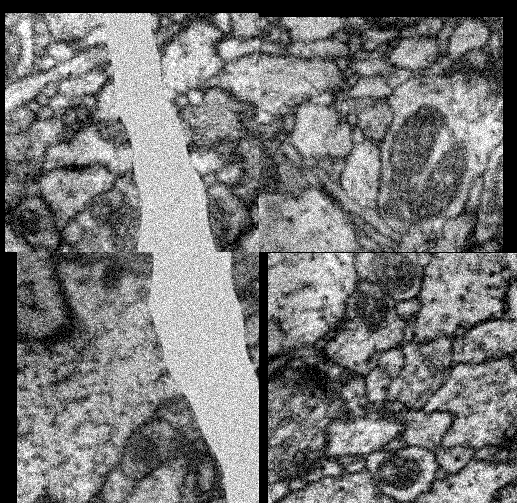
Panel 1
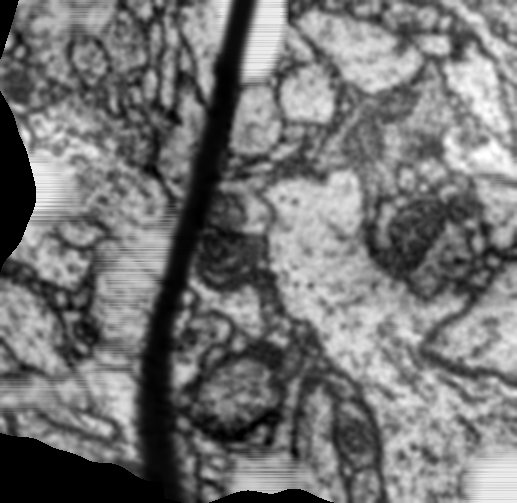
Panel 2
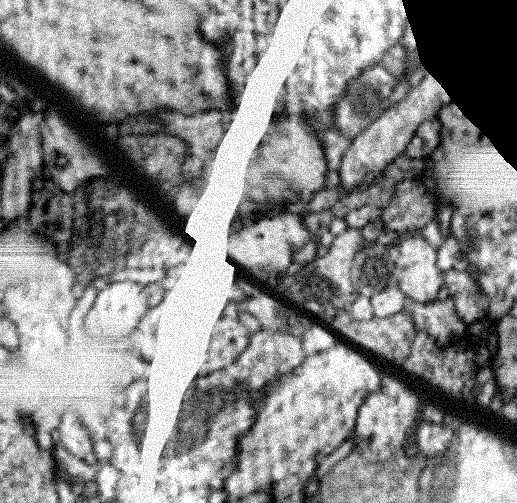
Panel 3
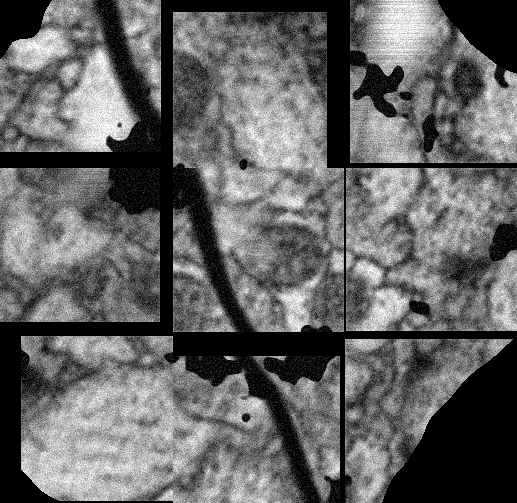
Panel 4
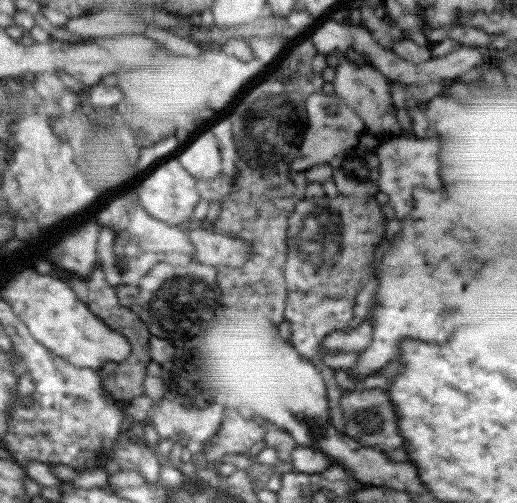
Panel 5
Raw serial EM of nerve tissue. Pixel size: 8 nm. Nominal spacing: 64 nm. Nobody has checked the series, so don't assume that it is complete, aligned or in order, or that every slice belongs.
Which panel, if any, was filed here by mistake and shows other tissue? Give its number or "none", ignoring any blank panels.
none

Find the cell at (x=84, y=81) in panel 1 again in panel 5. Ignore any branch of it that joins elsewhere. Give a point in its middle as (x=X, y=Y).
(x=412, y=51)

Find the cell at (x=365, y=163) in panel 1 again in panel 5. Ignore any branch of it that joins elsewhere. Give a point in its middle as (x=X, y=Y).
(x=168, y=199)

